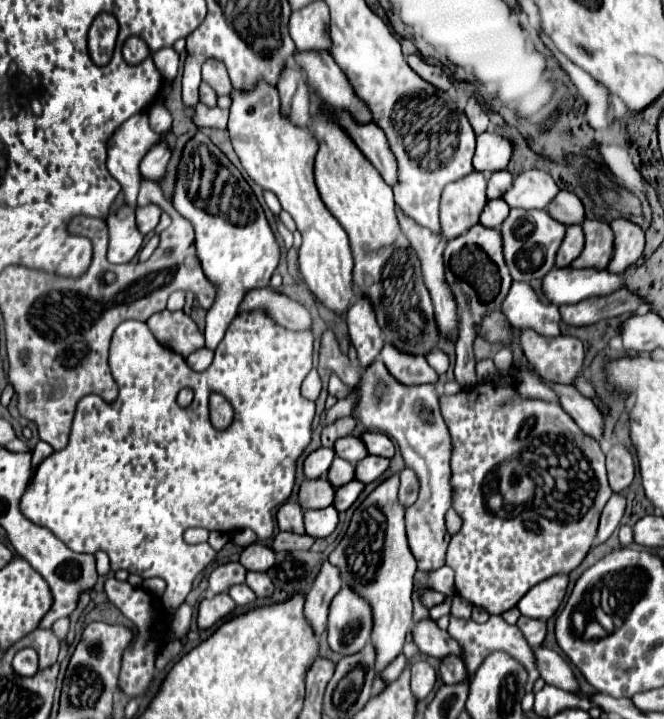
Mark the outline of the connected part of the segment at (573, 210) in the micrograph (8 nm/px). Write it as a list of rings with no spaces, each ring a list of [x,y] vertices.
[[[559,191],[547,207],[547,213],[563,225],[577,225],[585,221],[583,203],[571,191]]]

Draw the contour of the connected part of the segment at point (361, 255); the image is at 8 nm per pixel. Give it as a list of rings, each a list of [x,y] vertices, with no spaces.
[[[313,95],[311,117],[315,125],[315,137],[319,141],[319,151],[315,157],[315,183],[323,203],[327,205],[331,215],[341,223],[341,227],[349,237],[349,247],[355,259],[353,285],[357,285],[359,291],[371,301],[383,339],[387,343],[397,345],[397,349],[401,349],[403,353],[417,353],[417,355],[431,353],[437,347],[441,335],[433,321],[433,301],[421,277],[421,263],[417,261],[417,253],[413,253],[413,247],[409,245],[407,237],[401,233],[395,213],[393,191],[379,177],[379,171],[369,161],[365,161],[363,153],[353,145],[353,141],[349,141],[351,137],[347,137],[347,133],[343,133],[343,129],[337,127],[337,123],[329,123],[329,117],[319,111],[319,103],[321,99]]]

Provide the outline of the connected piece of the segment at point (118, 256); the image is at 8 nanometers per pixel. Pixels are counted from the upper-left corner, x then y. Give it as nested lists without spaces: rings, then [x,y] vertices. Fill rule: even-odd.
[[[121,205],[117,213],[107,217],[109,225],[109,263],[129,263],[141,249],[143,235],[137,230],[133,207]]]

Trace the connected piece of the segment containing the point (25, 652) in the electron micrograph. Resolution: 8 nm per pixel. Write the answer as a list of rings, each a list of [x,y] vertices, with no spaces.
[[[21,649],[15,659],[13,659],[13,669],[23,675],[23,677],[31,677],[37,673],[37,653],[33,649]]]

